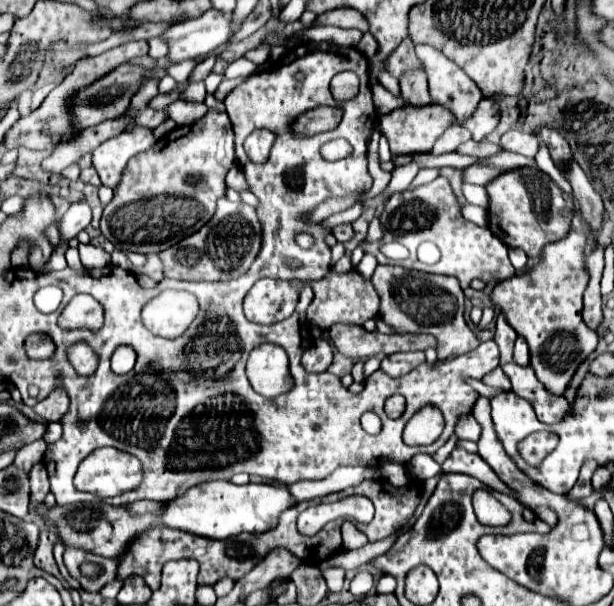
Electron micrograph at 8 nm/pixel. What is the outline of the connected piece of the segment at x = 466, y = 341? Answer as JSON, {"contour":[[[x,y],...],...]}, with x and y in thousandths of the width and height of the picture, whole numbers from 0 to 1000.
{"contour":[[[614,439],[604,462],[621,488],[617,521],[647,548],[689,548],[708,554],[715,594],[767,581],[783,568],[754,525],[757,488],[741,455],[695,452],[653,439]]]}

